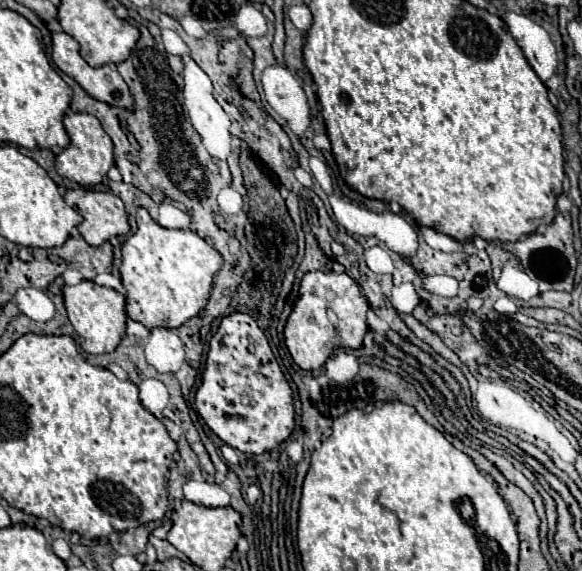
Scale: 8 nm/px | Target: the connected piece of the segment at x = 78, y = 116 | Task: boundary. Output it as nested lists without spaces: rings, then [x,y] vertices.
[[[68,112],[64,116],[64,128],[70,136],[70,146],[55,158],[56,172],[80,186],[96,186],[104,180],[110,166],[114,166],[114,146],[110,136],[102,130],[96,116],[86,112]]]

